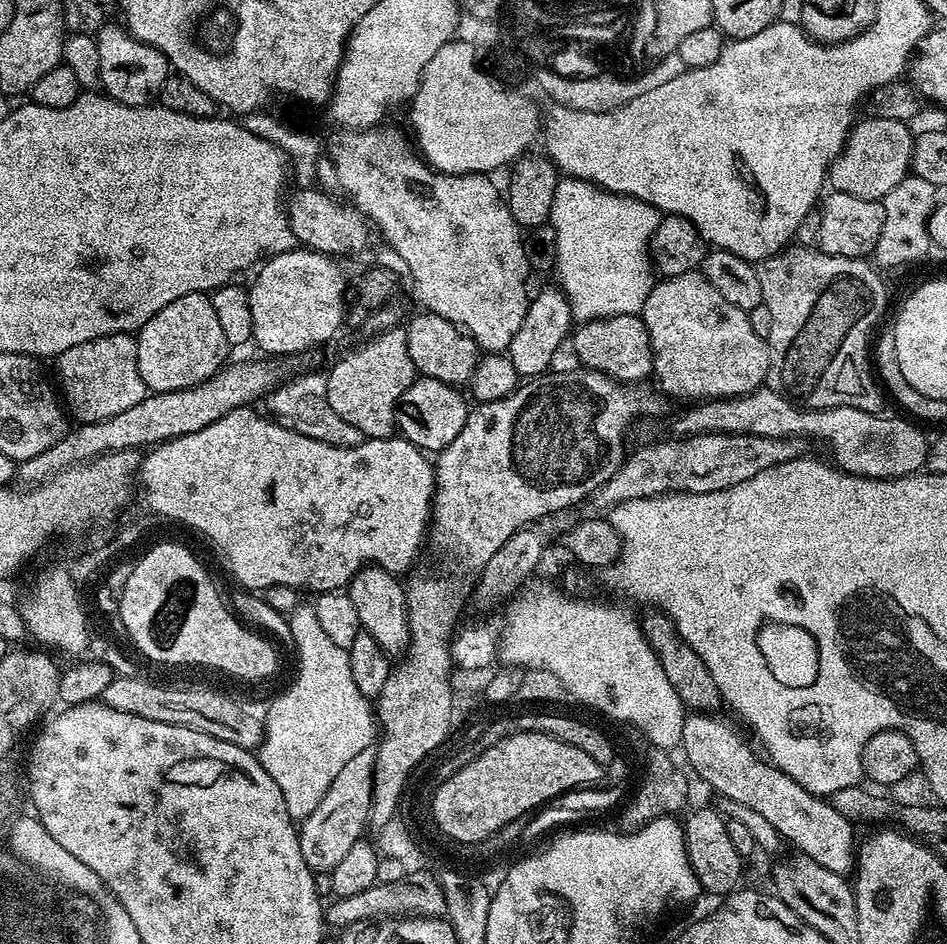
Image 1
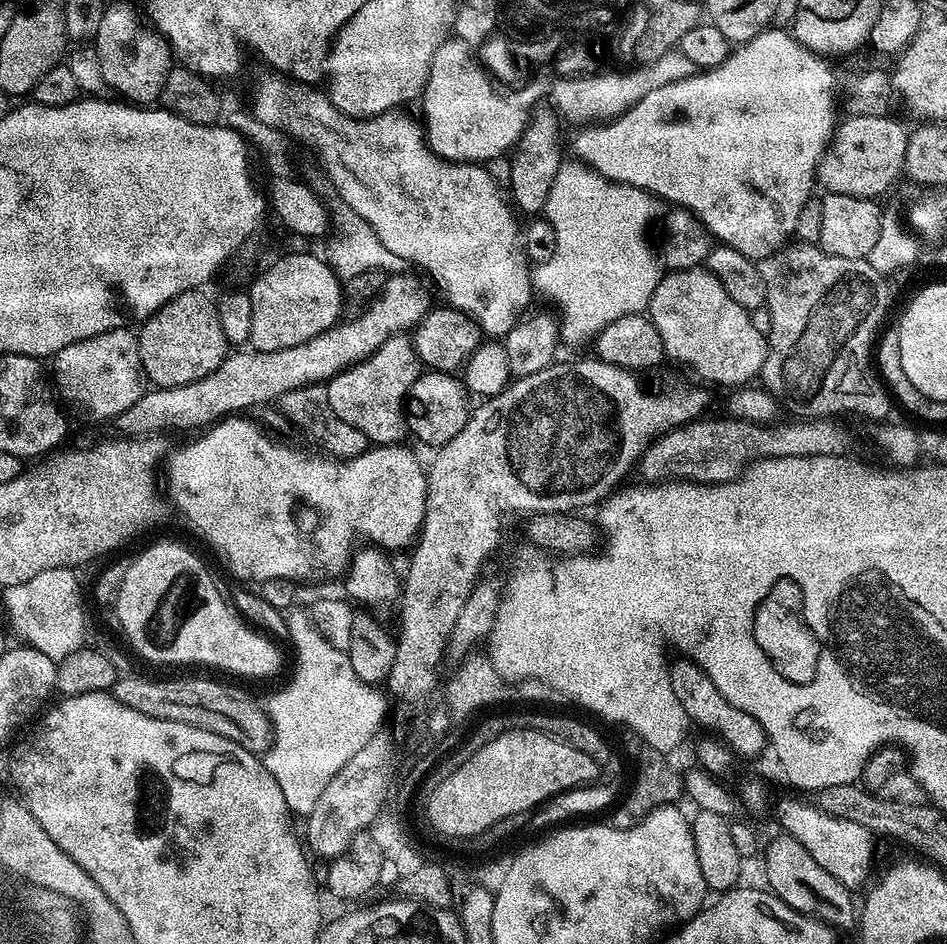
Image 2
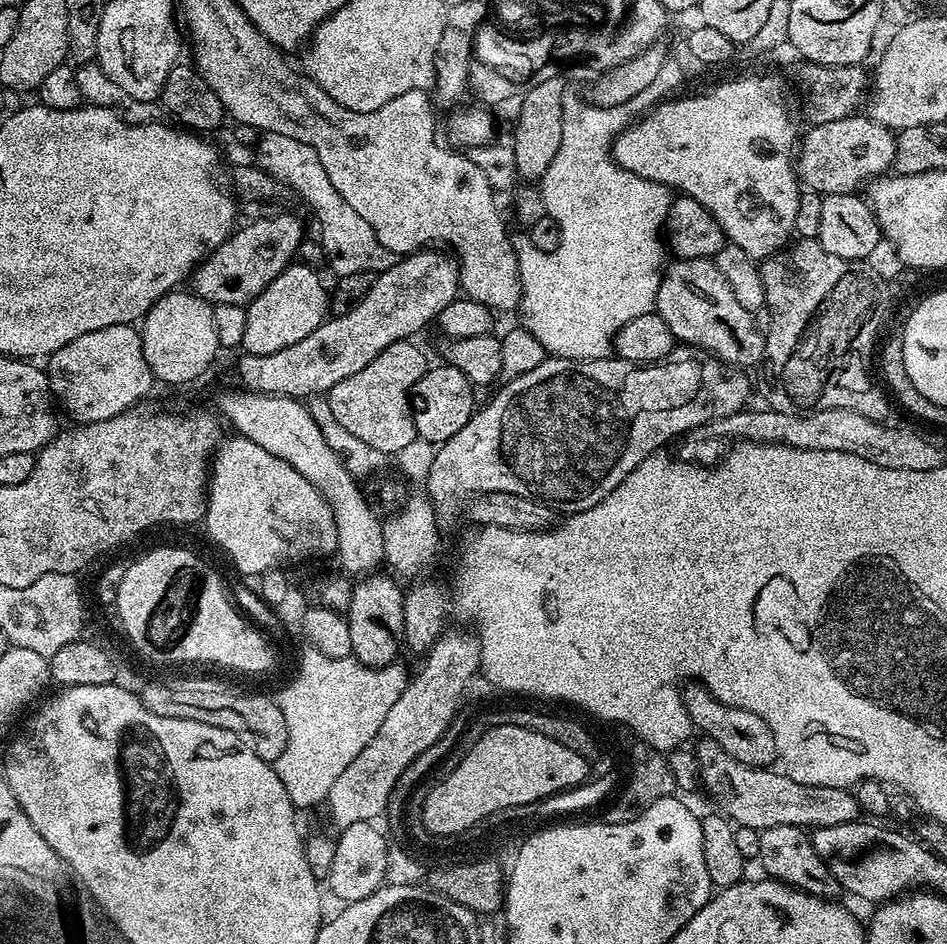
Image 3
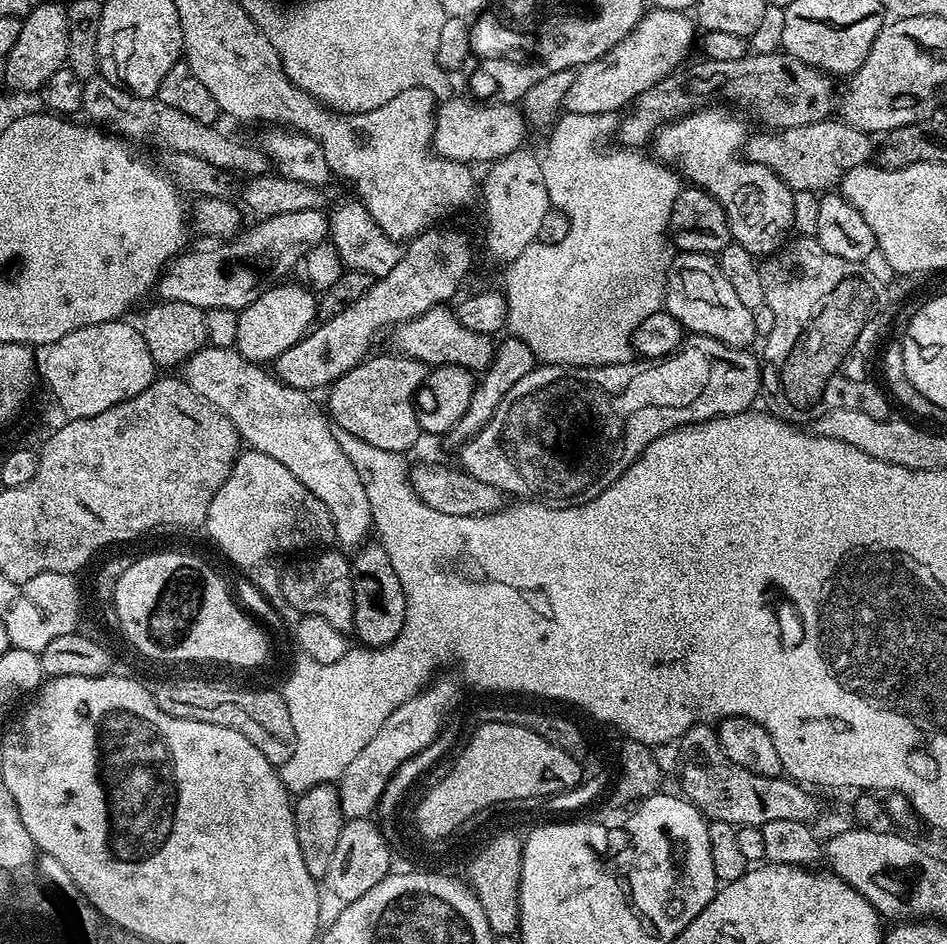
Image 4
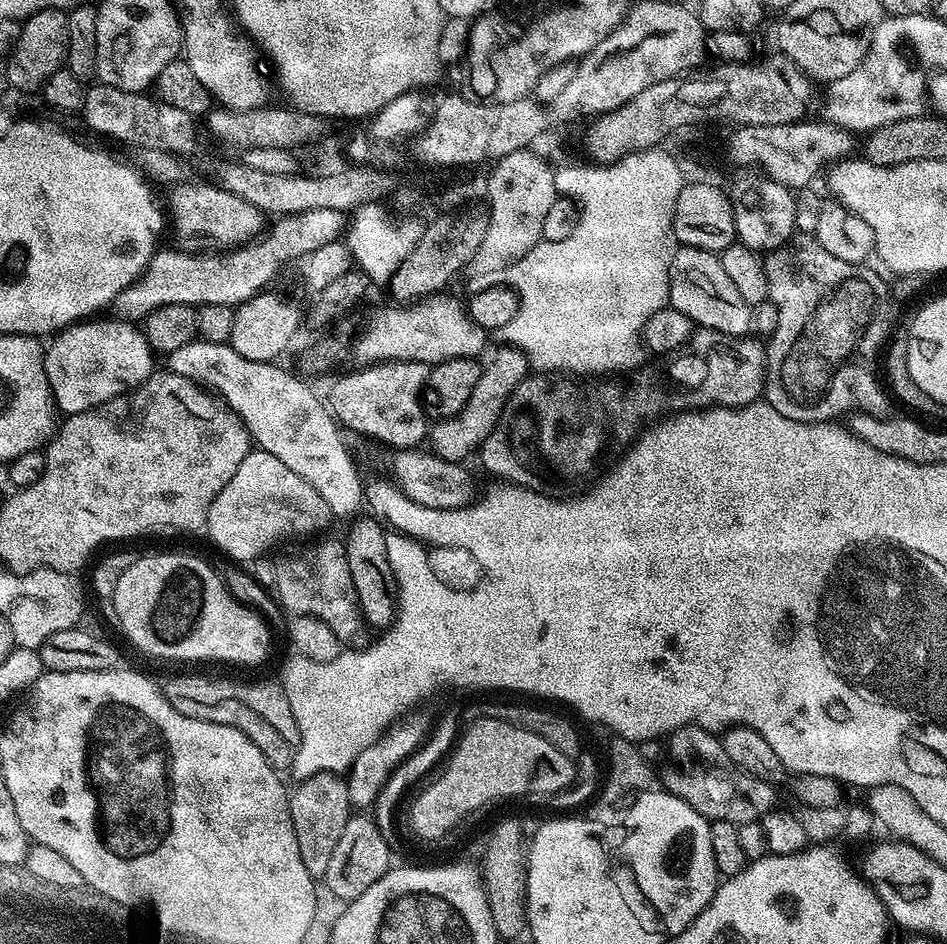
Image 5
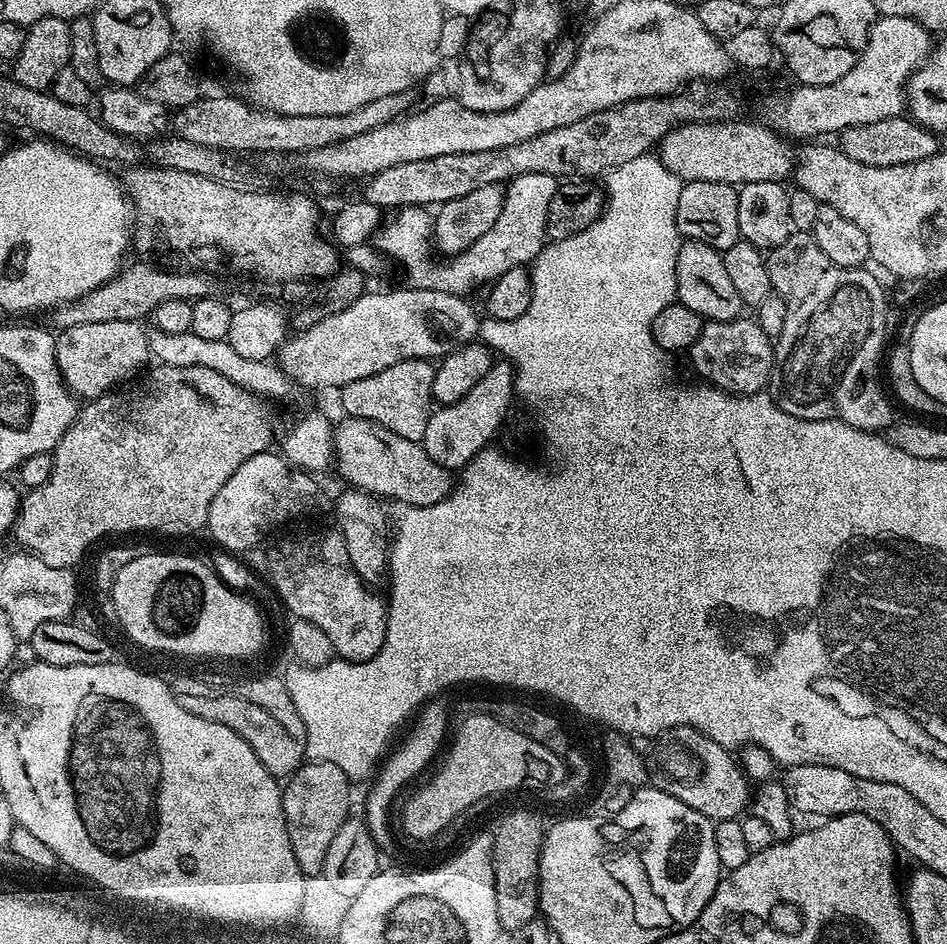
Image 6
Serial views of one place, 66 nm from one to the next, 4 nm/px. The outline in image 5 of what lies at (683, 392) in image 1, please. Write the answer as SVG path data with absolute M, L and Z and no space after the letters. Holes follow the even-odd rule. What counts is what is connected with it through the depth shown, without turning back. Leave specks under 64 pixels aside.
M677 247L672 254L670 266L670 286L668 304L674 310L682 310L693 325L718 330L731 336L747 336L753 327L753 305L738 294L738 289L730 283L726 270L722 270L719 255L701 248Z

